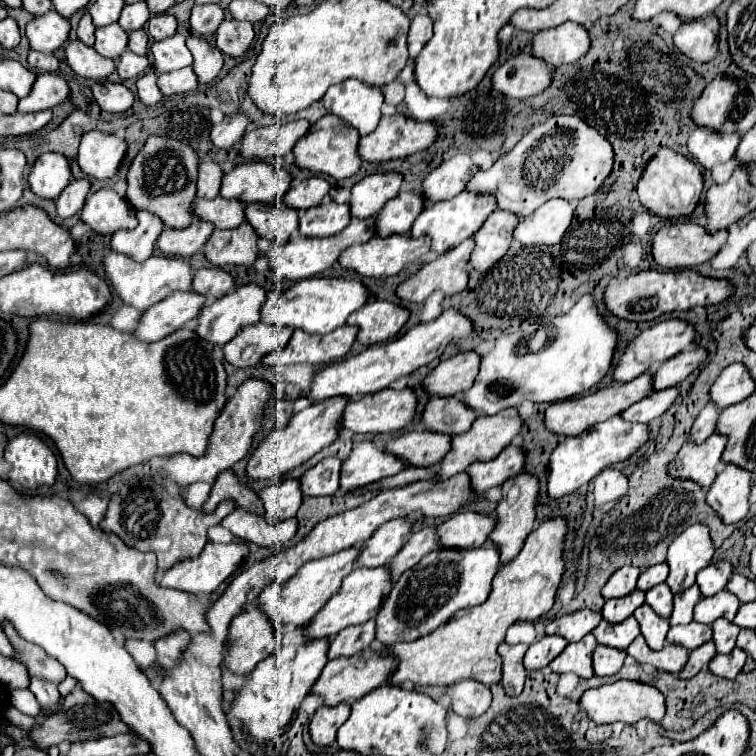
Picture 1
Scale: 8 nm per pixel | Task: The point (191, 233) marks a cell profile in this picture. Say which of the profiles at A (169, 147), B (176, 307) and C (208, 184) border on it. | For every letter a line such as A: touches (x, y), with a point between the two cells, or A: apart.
A: touches (181, 227)
B: apart
C: apart

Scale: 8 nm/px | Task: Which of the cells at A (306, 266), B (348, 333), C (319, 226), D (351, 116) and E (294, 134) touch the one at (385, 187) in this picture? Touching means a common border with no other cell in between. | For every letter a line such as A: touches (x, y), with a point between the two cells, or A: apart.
A: touches (363, 218)
B: apart
C: touches (350, 209)
D: apart
E: apart

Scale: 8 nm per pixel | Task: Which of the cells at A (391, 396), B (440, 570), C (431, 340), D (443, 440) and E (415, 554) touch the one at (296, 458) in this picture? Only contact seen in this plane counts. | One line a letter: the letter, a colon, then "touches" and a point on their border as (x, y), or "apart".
A: touches (342, 415)
B: apart
C: touches (332, 396)
D: apart
E: apart

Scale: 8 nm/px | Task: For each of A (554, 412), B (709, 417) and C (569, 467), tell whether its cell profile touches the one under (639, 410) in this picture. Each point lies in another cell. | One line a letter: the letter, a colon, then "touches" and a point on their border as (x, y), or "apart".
A: touches (637, 401)
B: apart
C: touches (633, 420)

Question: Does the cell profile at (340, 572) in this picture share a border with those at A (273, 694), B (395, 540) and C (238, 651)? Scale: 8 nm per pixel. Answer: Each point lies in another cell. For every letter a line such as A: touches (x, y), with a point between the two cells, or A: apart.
A: touches (294, 626)
B: touches (359, 555)
C: touches (272, 622)

